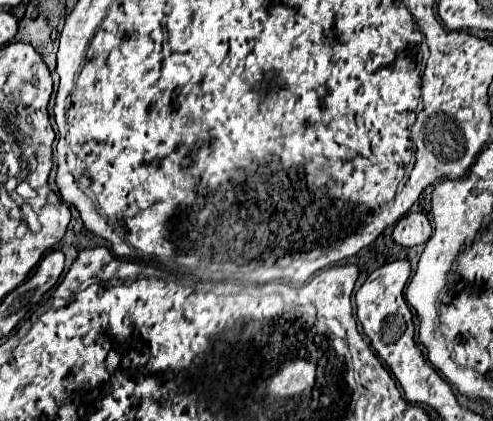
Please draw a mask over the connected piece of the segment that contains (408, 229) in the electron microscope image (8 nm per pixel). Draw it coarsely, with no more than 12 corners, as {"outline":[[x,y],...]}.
{"outline":[[408,212],[394,224],[396,244],[424,244],[432,228],[424,212]]}

